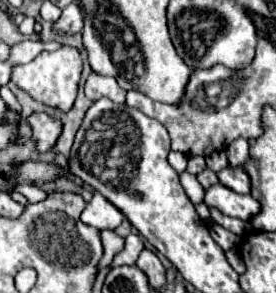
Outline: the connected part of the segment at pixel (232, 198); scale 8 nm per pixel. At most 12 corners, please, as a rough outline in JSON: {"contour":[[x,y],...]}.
{"contour":[[221,183],[207,189],[205,205],[249,221],[259,211],[251,195]]}

